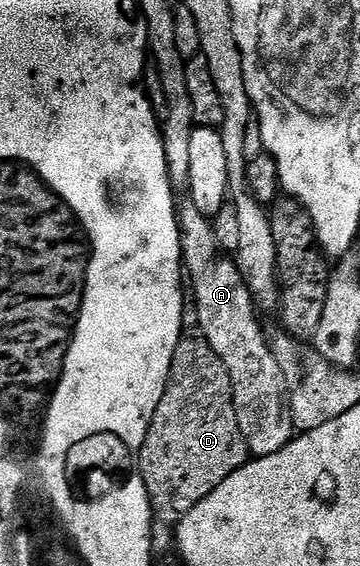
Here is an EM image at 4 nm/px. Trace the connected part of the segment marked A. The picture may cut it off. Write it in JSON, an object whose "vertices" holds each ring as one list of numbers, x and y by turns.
{"vertices":[[234,260,209,261,205,269,185,269,189,285,195,288,195,313,199,316,201,336,217,351,233,387,237,427,248,450,255,457,268,457,281,451,296,436,290,417,289,392,277,360,266,342,264,326,255,314,253,289]]}

